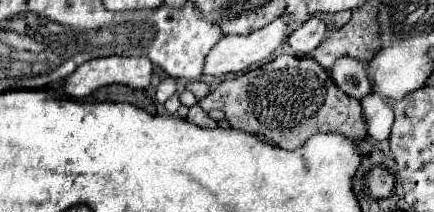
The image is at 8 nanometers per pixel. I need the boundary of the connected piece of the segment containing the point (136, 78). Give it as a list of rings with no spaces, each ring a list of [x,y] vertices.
[[[113,55],[113,57],[99,57],[93,61],[87,61],[65,79],[63,89],[71,97],[87,97],[89,93],[97,91],[105,85],[127,85],[133,89],[145,89],[151,83],[153,75],[153,63],[147,57],[125,57],[125,55]]]

